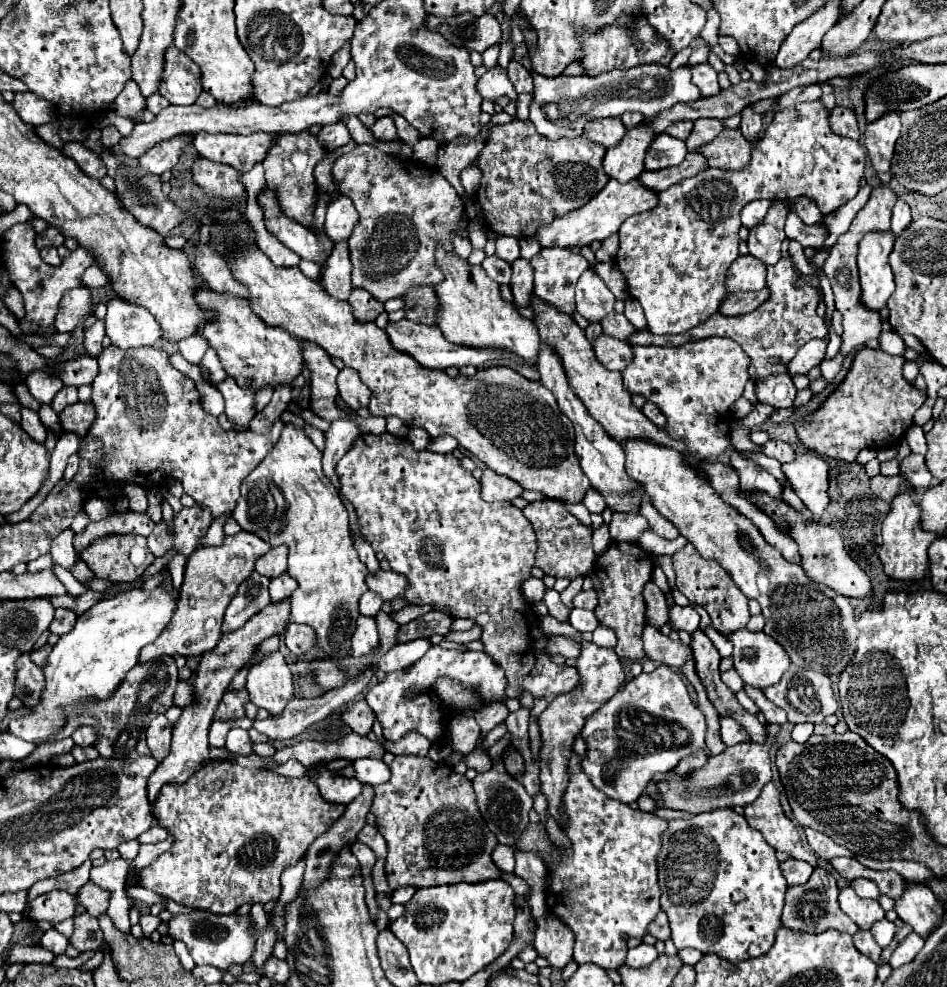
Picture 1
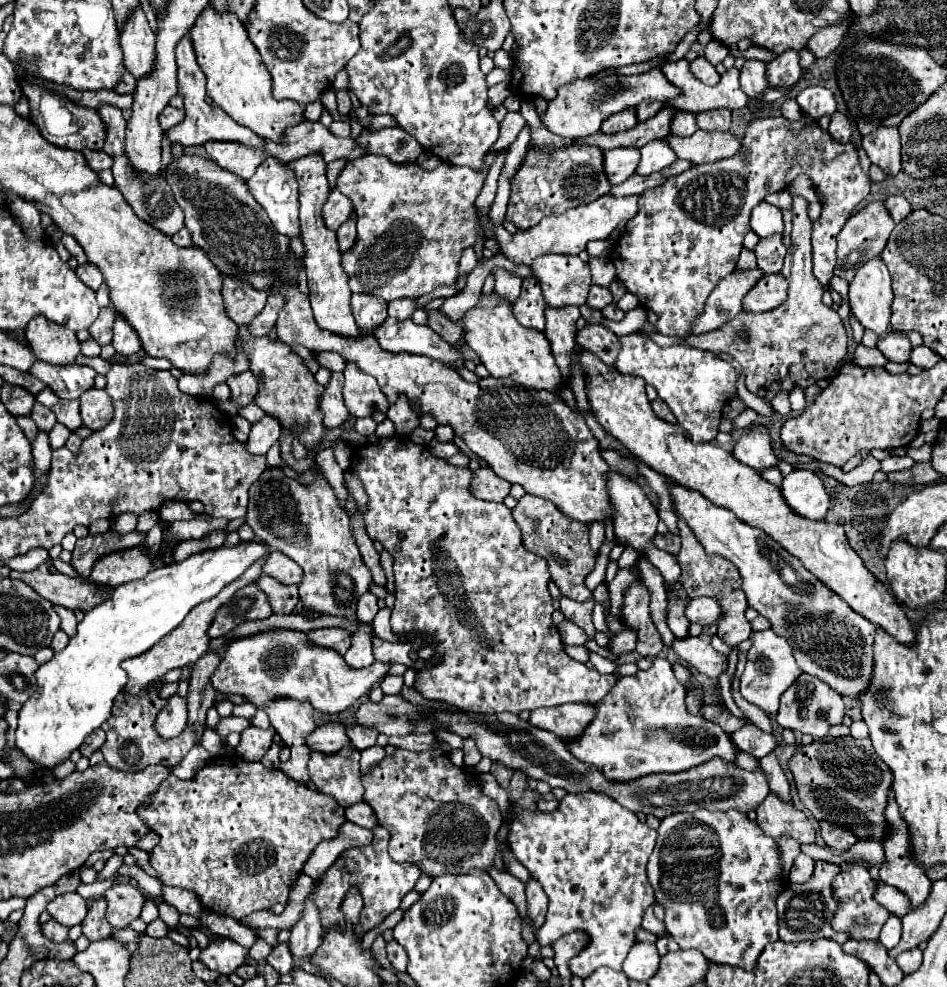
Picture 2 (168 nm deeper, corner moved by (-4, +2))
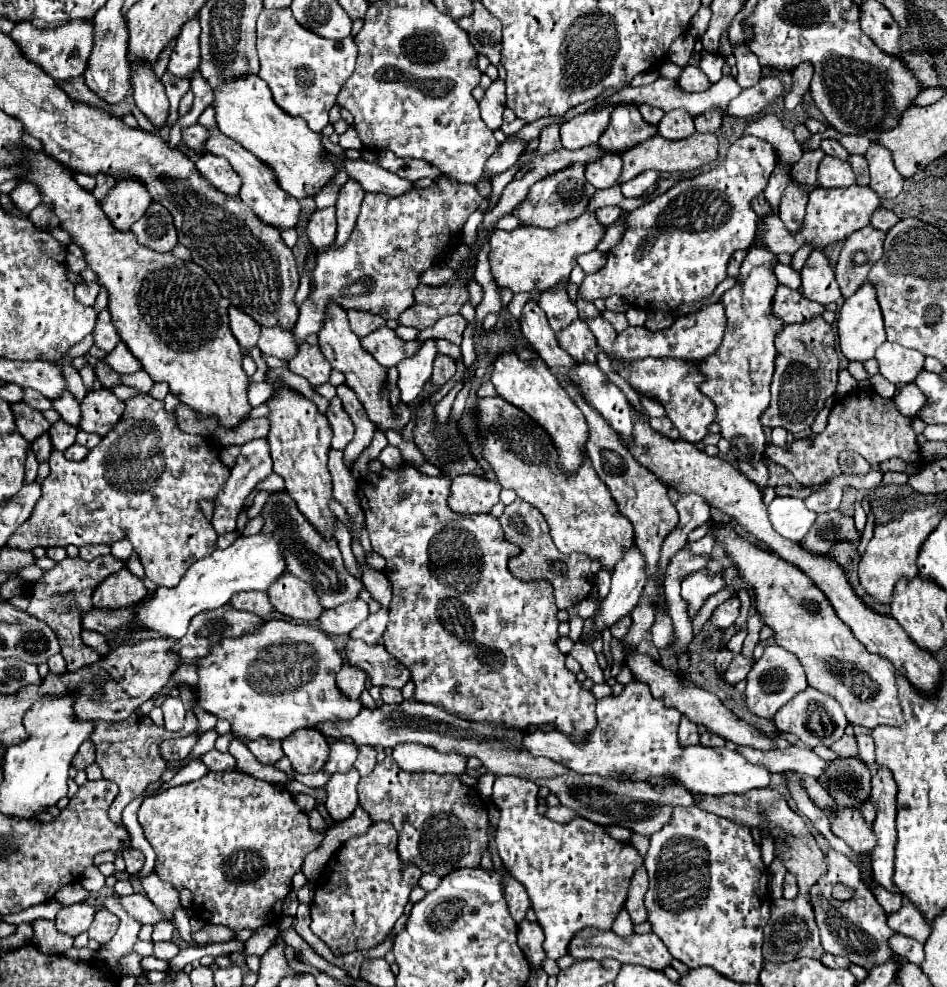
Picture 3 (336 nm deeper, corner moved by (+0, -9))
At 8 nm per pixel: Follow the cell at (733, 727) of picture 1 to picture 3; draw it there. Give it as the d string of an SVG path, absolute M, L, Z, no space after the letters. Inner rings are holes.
M726 742L726 748L736 750L746 760L750 760L750 764L762 764L770 774L786 772L786 770L796 770L796 772L802 772L804 776L818 778L822 774L822 770L826 768L826 764L828 764L826 760L818 758L806 746L790 746L786 750L772 748L772 752L758 752L754 748L742 748L742 746Z

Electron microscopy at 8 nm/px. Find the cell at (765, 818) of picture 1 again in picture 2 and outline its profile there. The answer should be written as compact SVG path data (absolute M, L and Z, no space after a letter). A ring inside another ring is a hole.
M770 793L756 809L756 813L756 823L770 837L776 839L786 833L792 835L798 843L816 843L816 829L808 815L788 803L782 803L776 795Z

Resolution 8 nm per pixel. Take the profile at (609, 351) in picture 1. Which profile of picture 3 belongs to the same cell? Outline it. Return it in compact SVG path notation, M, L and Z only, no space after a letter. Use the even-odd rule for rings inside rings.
M576 320L574 324L570 324L570 328L562 330L558 336L558 344L576 360L576 362L588 362L588 364L596 364L596 356L600 352L594 334L586 328L586 322Z

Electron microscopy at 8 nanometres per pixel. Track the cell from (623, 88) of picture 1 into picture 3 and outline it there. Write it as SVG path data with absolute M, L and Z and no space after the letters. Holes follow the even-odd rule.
M608 104L604 108L588 110L584 114L574 116L568 122L564 122L560 126L562 146L568 150L574 150L574 148L584 148L584 146L596 144L600 134L606 130L606 126L610 122L610 114L616 106L620 106L620 104Z

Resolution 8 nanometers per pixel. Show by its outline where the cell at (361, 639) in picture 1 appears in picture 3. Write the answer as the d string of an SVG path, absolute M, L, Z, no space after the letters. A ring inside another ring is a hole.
M344 664L336 676L336 682L338 682L338 688L350 696L350 698L360 698L362 690L364 690L364 684L366 684L366 672L362 672L360 668L356 666L350 666L350 664Z

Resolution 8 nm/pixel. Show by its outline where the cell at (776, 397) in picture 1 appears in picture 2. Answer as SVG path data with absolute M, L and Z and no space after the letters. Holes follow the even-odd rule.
M778 393L778 397L774 397L772 401L772 409L780 415L788 415L790 413L790 401L788 401L788 393Z

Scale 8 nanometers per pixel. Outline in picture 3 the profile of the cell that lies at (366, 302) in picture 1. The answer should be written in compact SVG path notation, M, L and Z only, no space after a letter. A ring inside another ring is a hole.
M350 310L348 312L348 320L350 320L350 328L356 332L358 338L364 338L364 336L372 334L374 330L386 326L386 320L382 316L374 316L372 312Z

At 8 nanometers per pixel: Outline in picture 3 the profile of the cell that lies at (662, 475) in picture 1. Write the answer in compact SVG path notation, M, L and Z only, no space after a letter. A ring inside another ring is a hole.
M712 520L708 534L714 536L716 546L724 548L732 566L738 568L742 582L754 588L756 612L762 622L774 630L774 642L800 660L808 686L834 696L850 724L874 728L878 724L900 726L904 722L894 682L894 666L886 658L866 650L852 630L836 616L828 598L802 570L748 542L736 532L732 522Z

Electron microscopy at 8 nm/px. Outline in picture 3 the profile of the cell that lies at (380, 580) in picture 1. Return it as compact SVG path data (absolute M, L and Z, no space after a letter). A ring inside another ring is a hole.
M330 450L328 468L330 468L330 474L332 474L334 500L338 500L346 508L346 514L348 514L350 524L352 524L352 532L360 532L362 530L362 524L364 524L364 510L362 510L360 500L356 496L358 482L352 476L352 472L344 468L342 452Z

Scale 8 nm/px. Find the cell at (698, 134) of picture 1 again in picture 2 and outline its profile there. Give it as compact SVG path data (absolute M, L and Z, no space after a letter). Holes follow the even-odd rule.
M712 109L698 113L698 127L706 131L728 131L730 129L730 111L728 109Z

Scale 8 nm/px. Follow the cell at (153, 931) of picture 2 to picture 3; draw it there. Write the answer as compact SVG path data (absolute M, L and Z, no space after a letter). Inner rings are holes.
M154 942L154 956L160 960L172 960L180 948L174 942Z

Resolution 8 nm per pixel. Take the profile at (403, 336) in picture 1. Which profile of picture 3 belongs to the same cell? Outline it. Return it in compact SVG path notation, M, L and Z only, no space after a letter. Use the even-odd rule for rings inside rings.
M384 326L378 332L364 336L362 346L378 360L378 364L382 364L384 368L392 368L398 362L402 362L404 358L414 356L424 346L424 342L420 342L420 340L406 342L406 340L398 338L398 334L394 330Z

